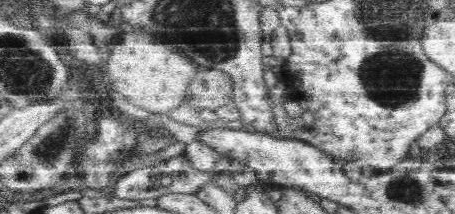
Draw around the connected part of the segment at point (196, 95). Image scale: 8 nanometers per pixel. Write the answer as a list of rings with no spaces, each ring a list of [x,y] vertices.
[[[198,68],[183,91],[182,103],[191,109],[216,111],[232,102],[232,81],[219,70]]]

